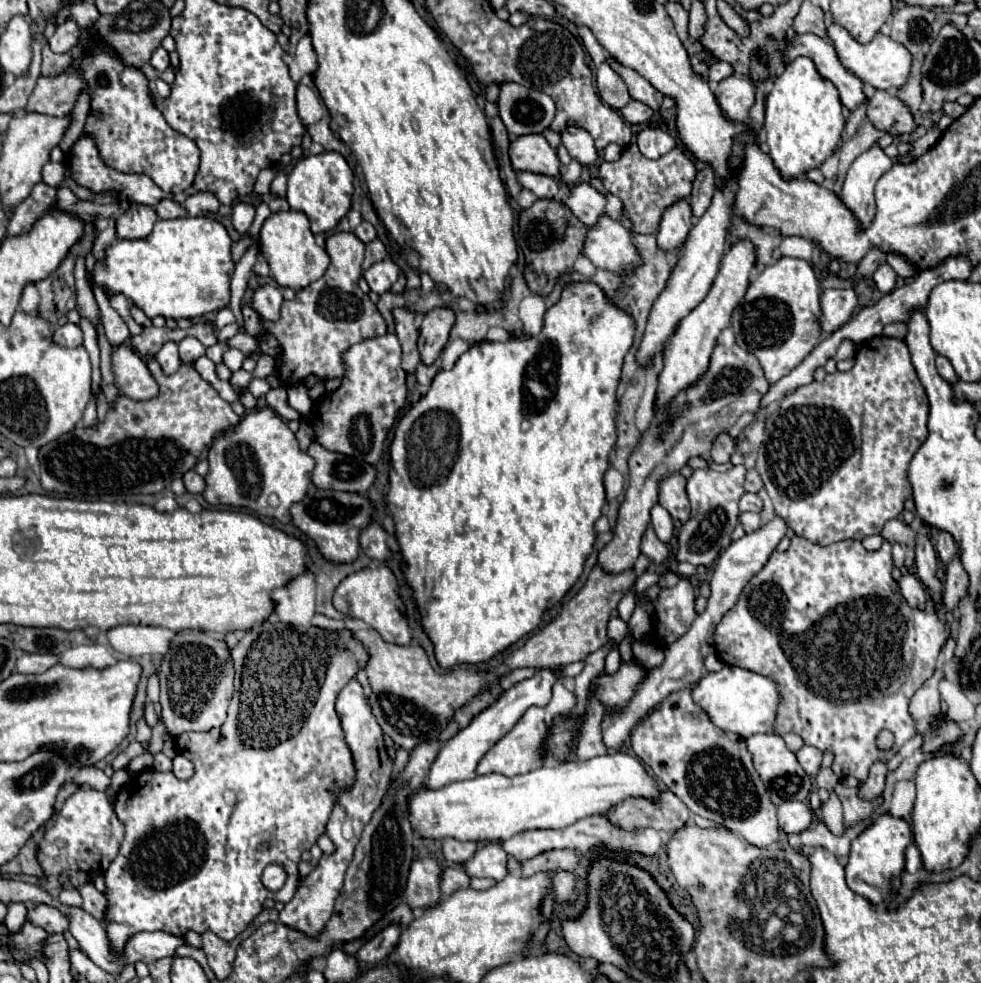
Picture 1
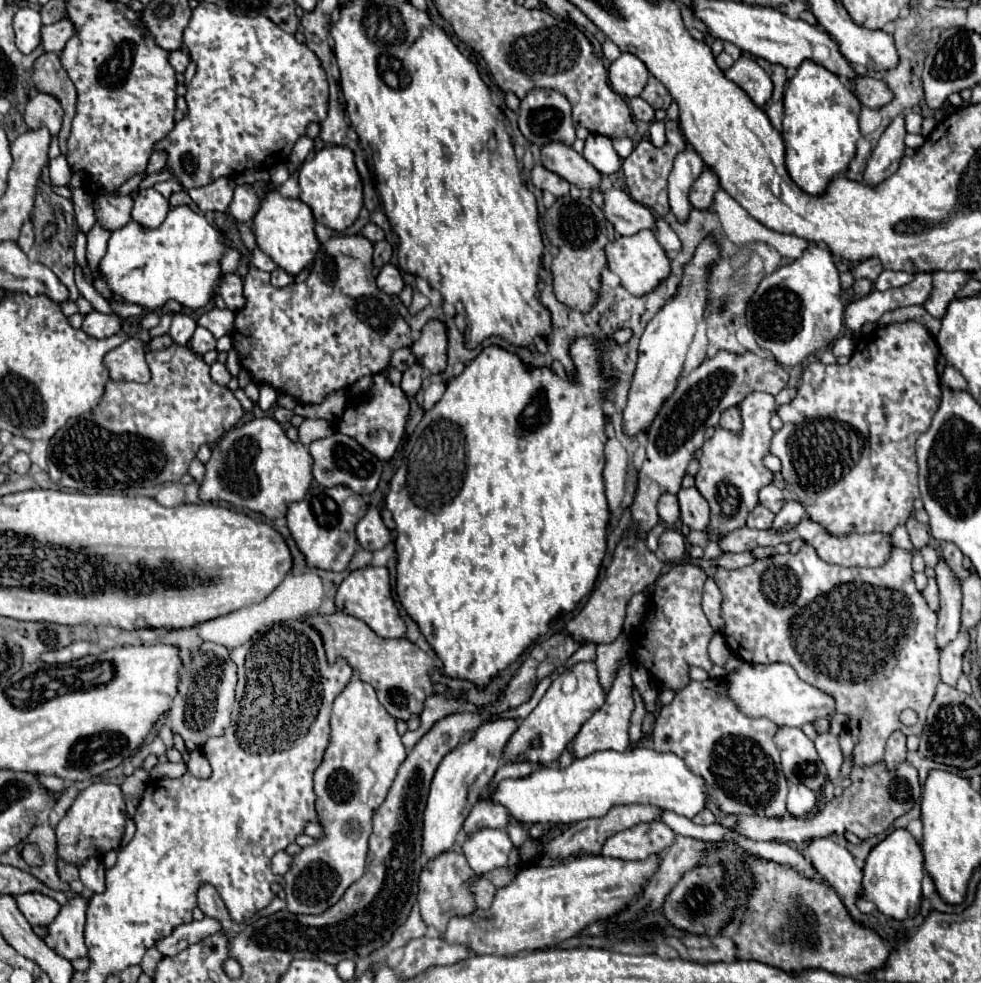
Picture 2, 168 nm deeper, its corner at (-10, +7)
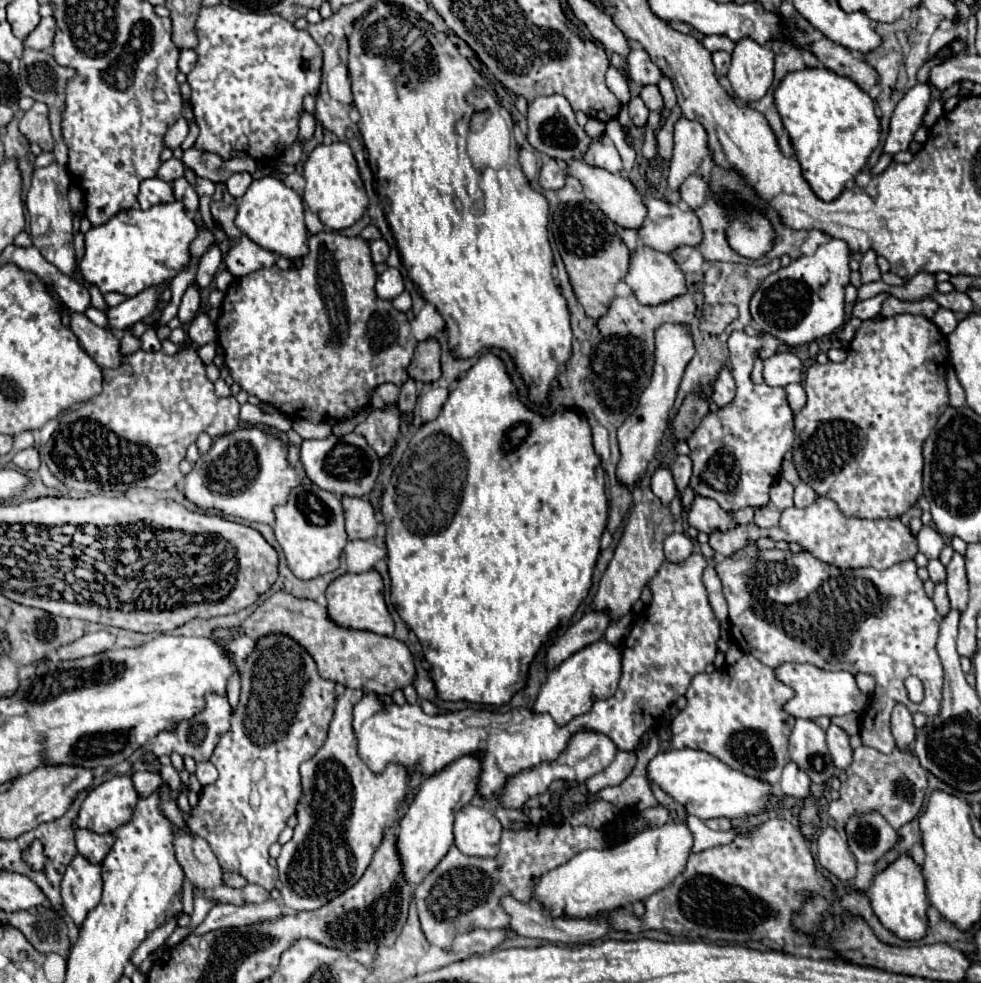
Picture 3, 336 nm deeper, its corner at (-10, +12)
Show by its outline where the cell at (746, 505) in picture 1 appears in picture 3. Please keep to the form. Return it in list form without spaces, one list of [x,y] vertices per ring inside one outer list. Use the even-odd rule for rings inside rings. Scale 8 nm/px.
[[[780,478],[776,484],[772,484],[772,490],[770,490],[770,502],[778,508],[778,510],[784,510],[784,508],[790,508],[794,502],[792,502],[792,494],[794,494],[794,486],[790,482],[786,482],[784,478]]]

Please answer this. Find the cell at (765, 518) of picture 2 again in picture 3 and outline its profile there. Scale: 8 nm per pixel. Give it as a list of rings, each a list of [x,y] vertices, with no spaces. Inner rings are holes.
[[[762,506],[754,514],[754,524],[758,528],[772,528],[778,524],[778,520],[780,520],[780,510],[776,510],[774,506]]]

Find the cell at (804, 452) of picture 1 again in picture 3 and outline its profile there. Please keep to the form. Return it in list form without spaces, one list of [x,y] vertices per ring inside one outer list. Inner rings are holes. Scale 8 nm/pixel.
[[[898,314],[882,320],[864,320],[842,364],[812,364],[806,372],[808,402],[794,414],[796,446],[792,450],[802,482],[810,484],[818,496],[832,498],[846,516],[870,520],[902,516],[922,496],[922,444],[948,406],[947,366],[946,336],[928,318]]]

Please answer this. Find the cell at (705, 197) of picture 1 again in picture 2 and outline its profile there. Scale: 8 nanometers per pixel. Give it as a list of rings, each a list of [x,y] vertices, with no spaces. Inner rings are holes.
[[[704,169],[702,175],[694,181],[690,189],[690,203],[694,209],[708,209],[714,201],[716,191],[720,189],[720,181],[712,169]]]

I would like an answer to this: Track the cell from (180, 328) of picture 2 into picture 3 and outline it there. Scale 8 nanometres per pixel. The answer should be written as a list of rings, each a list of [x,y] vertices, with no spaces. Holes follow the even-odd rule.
[[[190,284],[182,296],[182,304],[178,308],[178,318],[182,324],[188,324],[196,314],[200,306],[200,290],[196,284]]]

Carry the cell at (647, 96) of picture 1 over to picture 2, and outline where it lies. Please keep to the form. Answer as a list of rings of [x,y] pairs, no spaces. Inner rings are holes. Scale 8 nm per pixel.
[[[656,77],[648,79],[640,97],[644,101],[648,101],[650,105],[654,105],[654,109],[668,109],[668,105],[672,103],[672,97],[668,95],[668,89]]]

